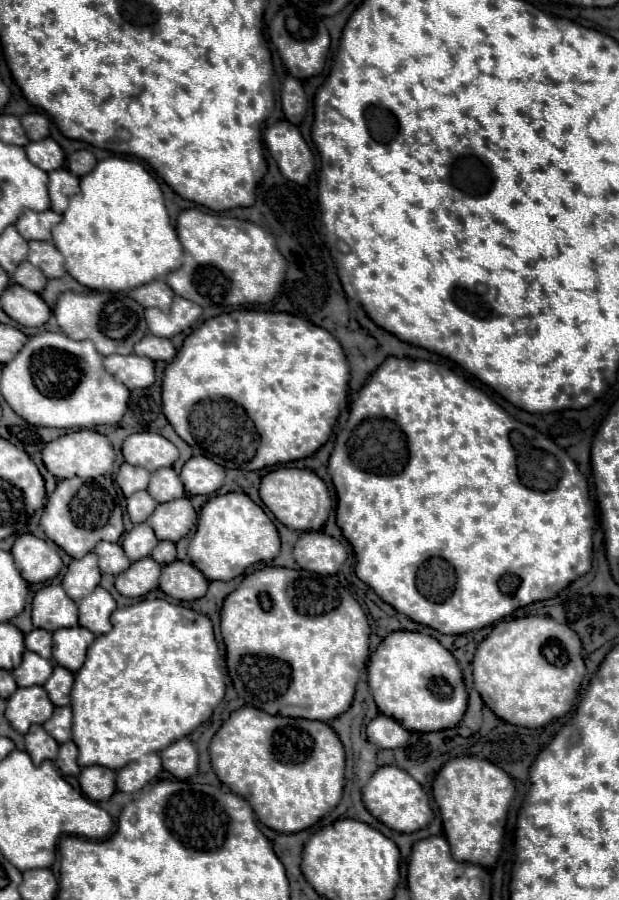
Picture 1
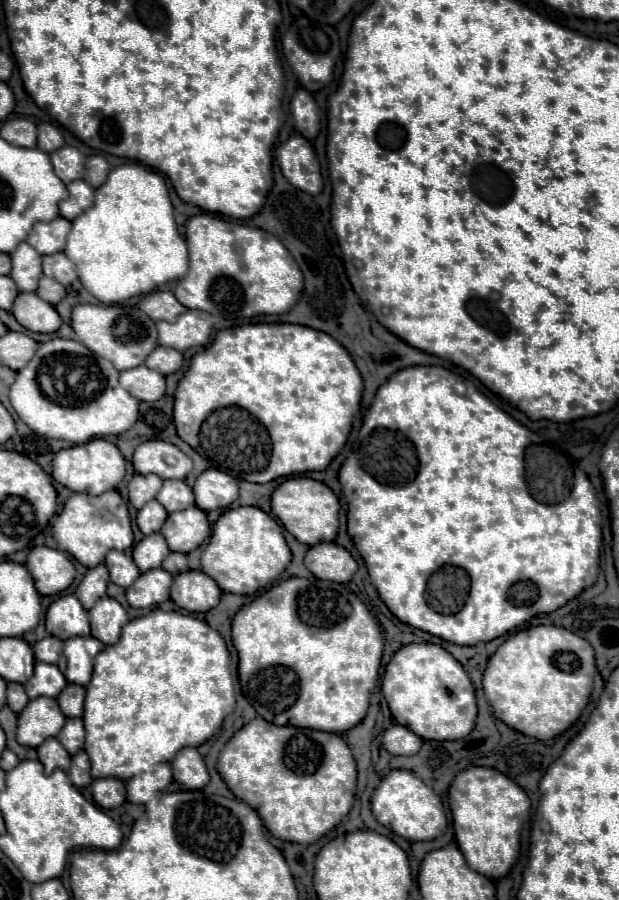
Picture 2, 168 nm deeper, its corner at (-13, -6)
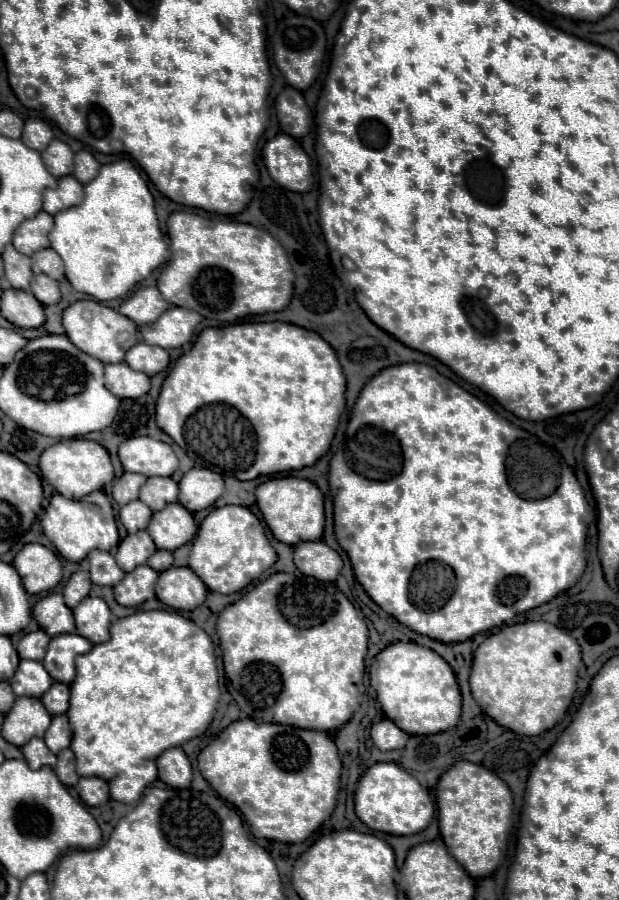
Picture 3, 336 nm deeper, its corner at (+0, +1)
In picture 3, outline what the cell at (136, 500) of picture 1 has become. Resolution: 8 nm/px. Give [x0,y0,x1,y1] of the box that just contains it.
[119,500,153,534]

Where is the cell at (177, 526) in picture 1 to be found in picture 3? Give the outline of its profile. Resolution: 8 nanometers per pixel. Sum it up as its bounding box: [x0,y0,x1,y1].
[147,504,197,552]

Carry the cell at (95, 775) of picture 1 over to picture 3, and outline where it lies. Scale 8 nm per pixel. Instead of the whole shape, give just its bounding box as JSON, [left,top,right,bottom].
[77,776,109,806]

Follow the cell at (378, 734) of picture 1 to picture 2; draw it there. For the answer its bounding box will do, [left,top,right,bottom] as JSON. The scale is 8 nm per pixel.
[382,725,422,755]

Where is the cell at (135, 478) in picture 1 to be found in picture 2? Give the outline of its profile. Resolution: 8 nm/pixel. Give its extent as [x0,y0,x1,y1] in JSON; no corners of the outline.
[128,475,162,509]

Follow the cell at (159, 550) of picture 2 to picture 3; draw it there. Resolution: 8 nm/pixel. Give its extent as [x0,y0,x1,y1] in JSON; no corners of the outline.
[115,530,157,572]

